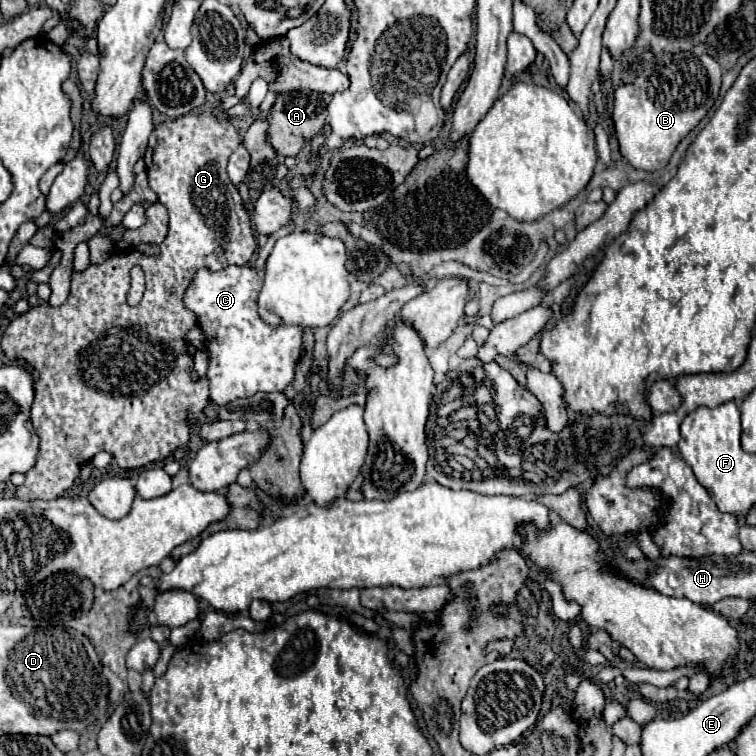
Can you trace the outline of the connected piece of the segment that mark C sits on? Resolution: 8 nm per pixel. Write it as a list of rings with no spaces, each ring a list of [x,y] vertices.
[[[227,266],[221,272],[199,270],[193,284],[187,288],[185,306],[197,314],[197,324],[205,334],[209,350],[209,386],[211,400],[225,406],[237,398],[249,398],[257,392],[283,392],[287,384],[293,382],[295,364],[301,356],[301,326],[269,326],[257,314],[257,296],[263,286],[263,278],[251,266]]]

